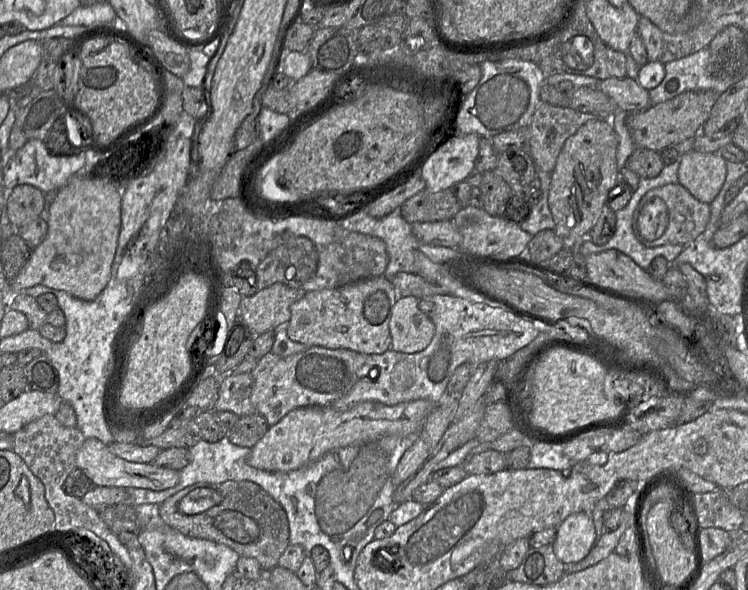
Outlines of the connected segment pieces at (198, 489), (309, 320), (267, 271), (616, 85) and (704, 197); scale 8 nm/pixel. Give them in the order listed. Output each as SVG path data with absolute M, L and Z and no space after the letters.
M249 481L196 483L161 503L159 514L168 526L182 534L228 546L241 557L254 558L264 570L277 567L291 545L285 509L259 485Z
M385 276L367 278L332 289L308 291L291 305L291 316L285 329L291 340L307 347L383 354L391 349L390 320L398 298L396 288Z
M285 232L276 237L275 247L256 267L257 289L275 283L301 288L316 273L318 252L307 237Z
M628 76L602 80L599 90L613 99L619 109L628 113L639 112L652 105L649 91Z
M690 151L680 159L679 183L696 199L710 204L727 177L727 161L717 153Z

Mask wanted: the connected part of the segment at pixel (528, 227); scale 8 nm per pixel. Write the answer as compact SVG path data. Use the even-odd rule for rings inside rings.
M537 168L537 176L541 182L541 195L531 207L528 217L519 224L522 230L530 233L532 236L542 230L554 230L556 226L548 206L551 173L546 173Z

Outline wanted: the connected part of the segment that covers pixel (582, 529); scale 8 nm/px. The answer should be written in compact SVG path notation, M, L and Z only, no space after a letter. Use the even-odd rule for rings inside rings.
M577 512L568 516L557 528L552 543L556 557L564 564L585 559L596 542L596 527L590 513Z

